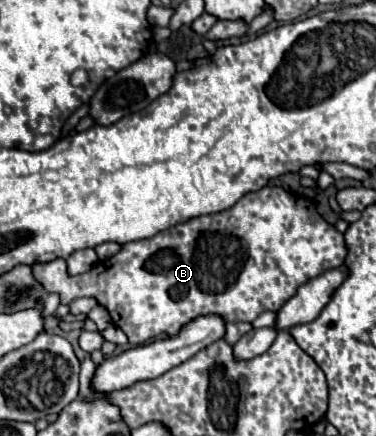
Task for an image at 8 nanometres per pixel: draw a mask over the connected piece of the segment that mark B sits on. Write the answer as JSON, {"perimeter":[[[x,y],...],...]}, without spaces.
{"perimeter":[[[263,187],[241,197],[227,211],[193,217],[155,237],[125,243],[121,253],[103,263],[99,261],[87,273],[69,275],[65,259],[51,261],[49,265],[33,265],[33,273],[37,273],[37,281],[41,281],[49,293],[59,295],[61,305],[77,297],[97,299],[97,303],[109,311],[113,325],[137,347],[145,345],[145,341],[153,341],[161,333],[179,333],[185,323],[199,315],[217,313],[227,321],[253,321],[263,311],[279,311],[297,293],[299,285],[329,269],[337,269],[345,257],[347,245],[343,233],[319,215],[311,199],[301,195],[299,201],[297,195],[281,187]]]}

